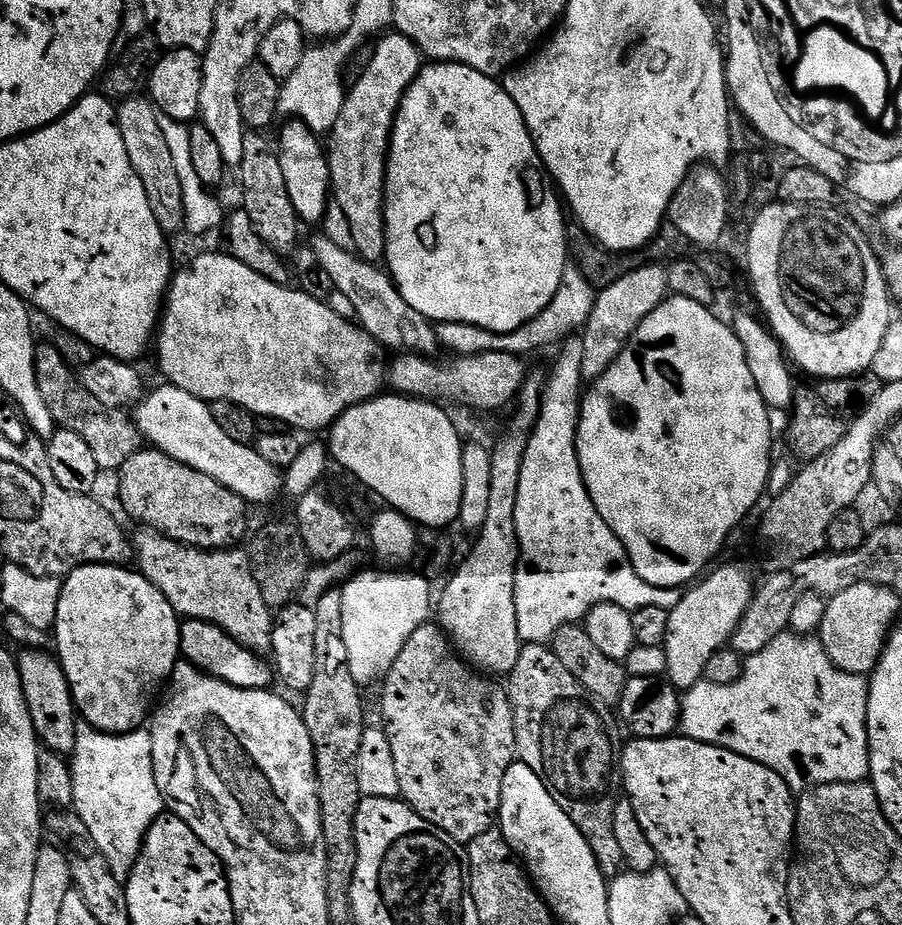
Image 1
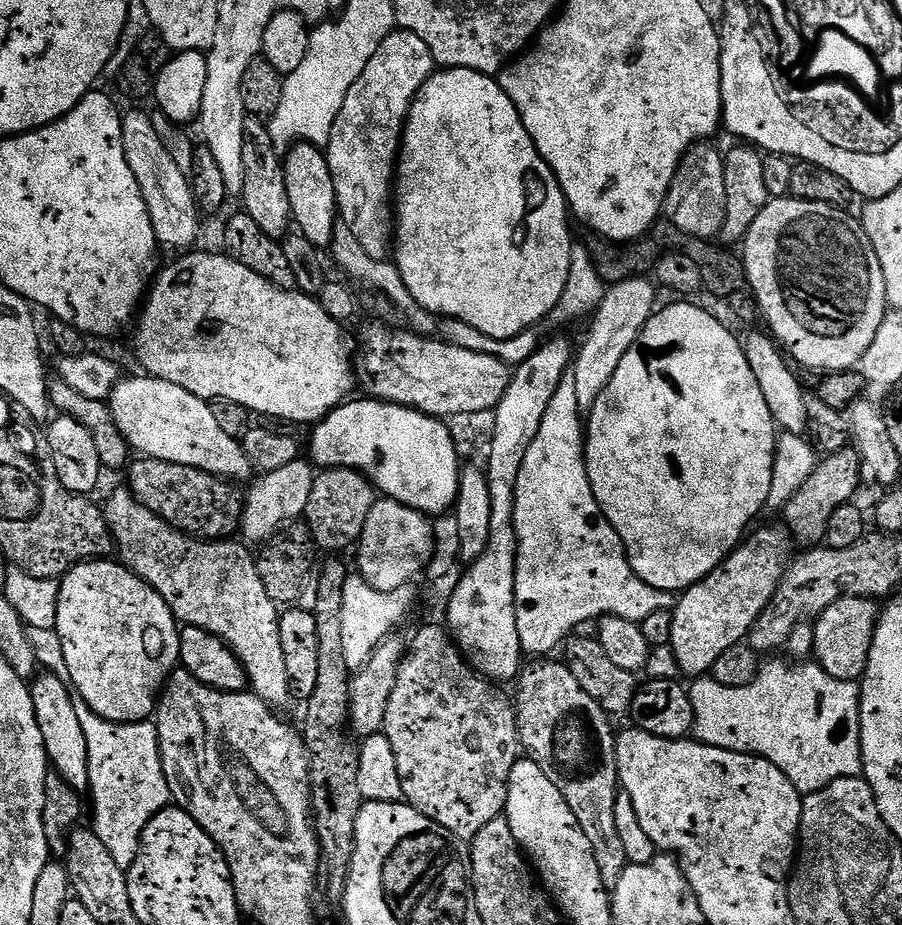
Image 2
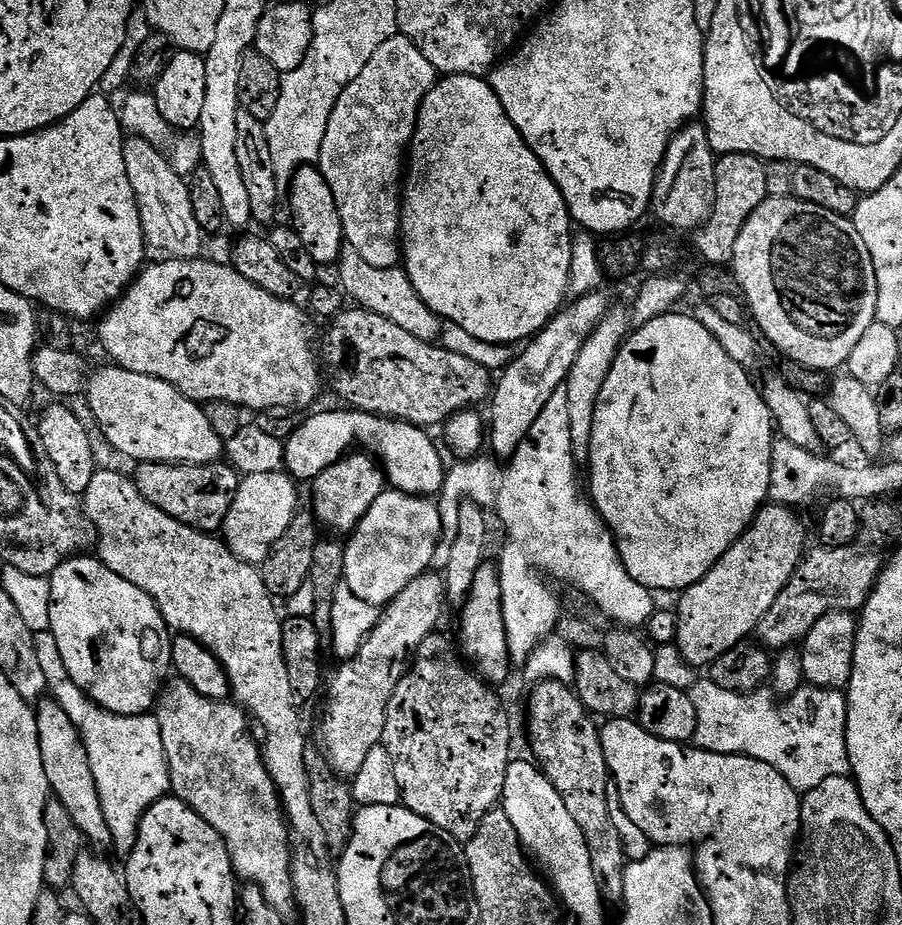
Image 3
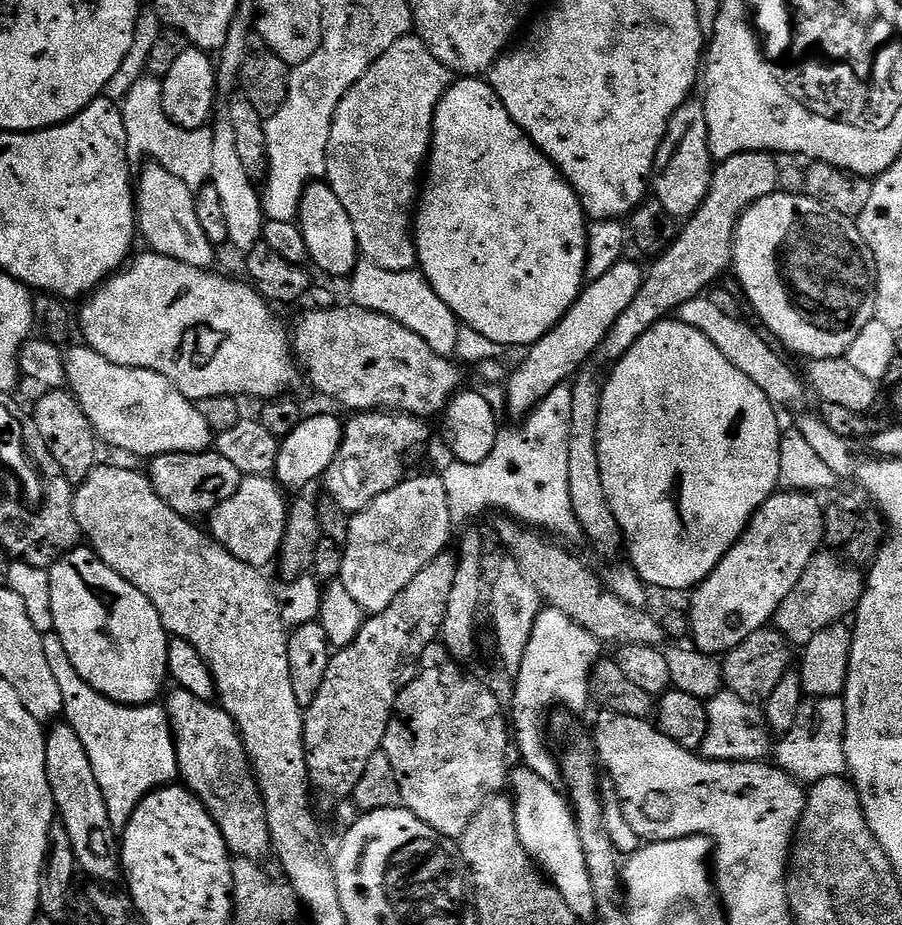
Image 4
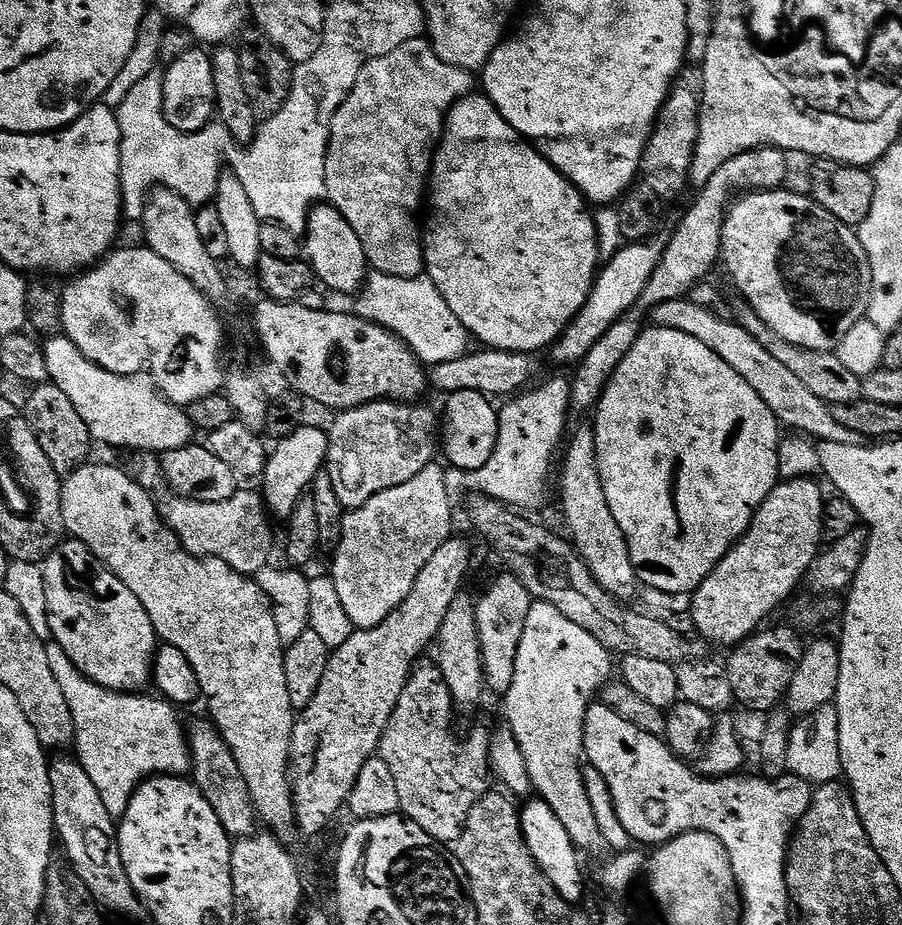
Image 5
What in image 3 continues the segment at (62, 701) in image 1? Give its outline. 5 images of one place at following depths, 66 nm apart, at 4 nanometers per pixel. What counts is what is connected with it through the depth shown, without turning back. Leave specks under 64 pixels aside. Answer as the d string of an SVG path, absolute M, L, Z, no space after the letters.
M44 698L35 705L38 722L38 746L42 746L42 770L46 770L46 782L51 795L62 806L79 830L81 837L92 844L111 845L112 835L102 818L102 802L98 798L98 786L94 782L94 770L90 770L90 758L86 754L80 728L70 722L70 714L51 698Z

